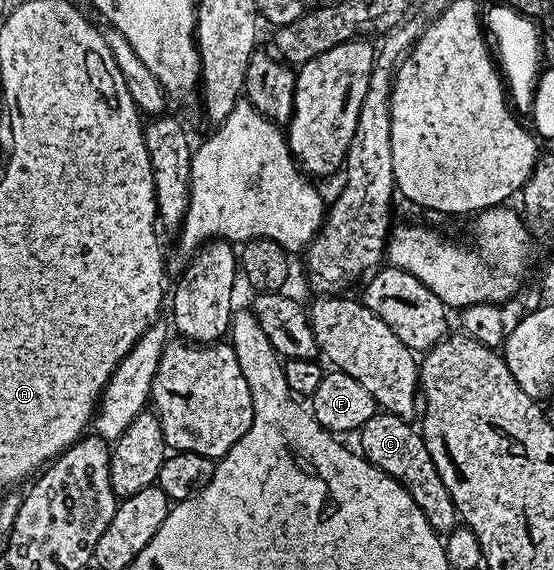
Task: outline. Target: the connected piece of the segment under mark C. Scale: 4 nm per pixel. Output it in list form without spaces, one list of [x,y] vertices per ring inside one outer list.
[[[379,411],[363,423],[359,431],[361,437],[360,452],[375,467],[379,467],[387,475],[396,477],[405,489],[415,499],[419,511],[431,523],[431,527],[439,535],[448,535],[459,525],[457,508],[447,491],[443,487],[443,479],[439,479],[439,471],[435,471],[435,463],[425,446],[425,440],[422,439],[420,432],[413,429],[408,420],[388,411]]]

